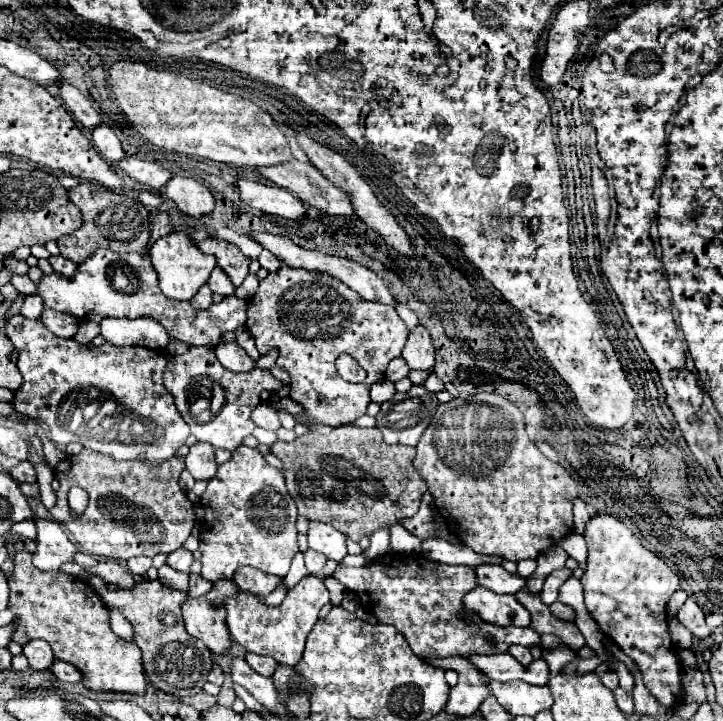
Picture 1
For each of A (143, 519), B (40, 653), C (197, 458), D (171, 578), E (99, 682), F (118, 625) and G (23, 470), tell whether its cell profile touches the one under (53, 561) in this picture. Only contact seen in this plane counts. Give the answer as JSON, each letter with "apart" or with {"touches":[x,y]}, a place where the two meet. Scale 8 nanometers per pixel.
{"A":{"touches":[66,532]},"B":"apart","C":"apart","D":"apart","E":{"touches":[40,568]},"F":"apart","G":"apart"}

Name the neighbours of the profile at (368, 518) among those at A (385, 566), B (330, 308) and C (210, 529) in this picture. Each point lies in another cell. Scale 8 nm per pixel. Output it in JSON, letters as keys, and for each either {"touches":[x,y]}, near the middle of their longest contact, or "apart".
{"A":"apart","B":{"touches":[342,424]},"C":{"touches":[289,493]}}

